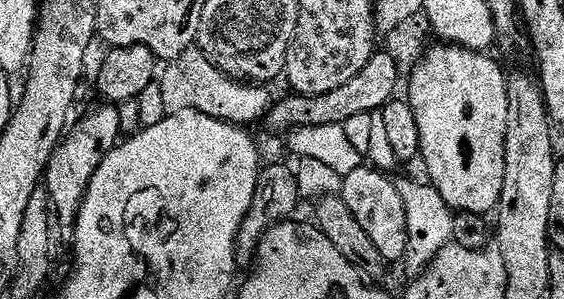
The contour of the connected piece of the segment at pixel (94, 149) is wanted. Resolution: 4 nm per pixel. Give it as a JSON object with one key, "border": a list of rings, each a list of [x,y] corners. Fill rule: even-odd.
{"border":[[[99,104],[96,110],[89,111],[76,126],[74,123],[70,127],[69,133],[53,152],[47,165],[45,189],[58,221],[60,218],[67,224],[75,223],[89,188],[89,180],[93,180],[93,172],[101,168],[101,160],[105,160],[105,156],[109,156],[109,152],[113,152],[113,148],[119,145],[123,130],[118,110],[115,104]]]}

